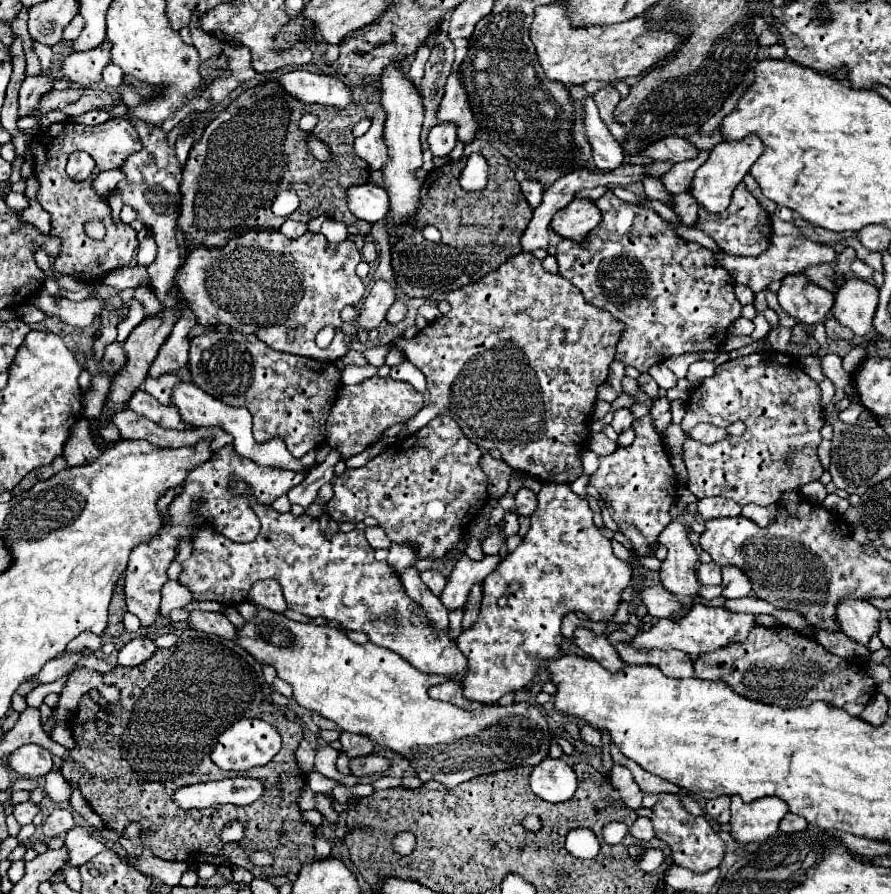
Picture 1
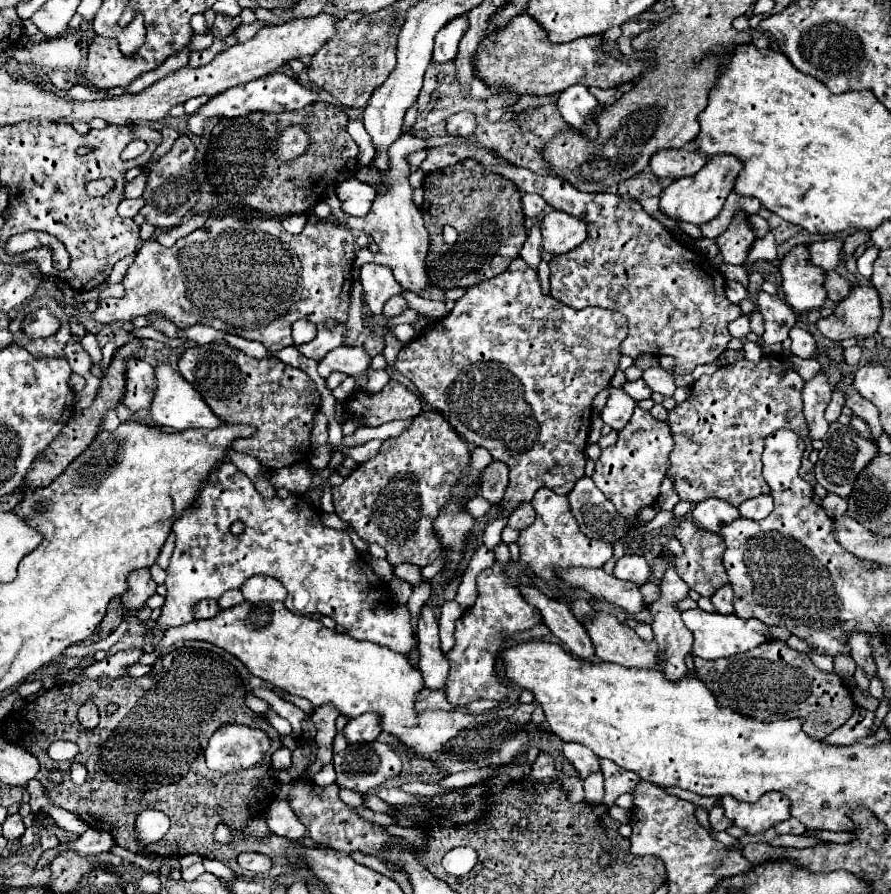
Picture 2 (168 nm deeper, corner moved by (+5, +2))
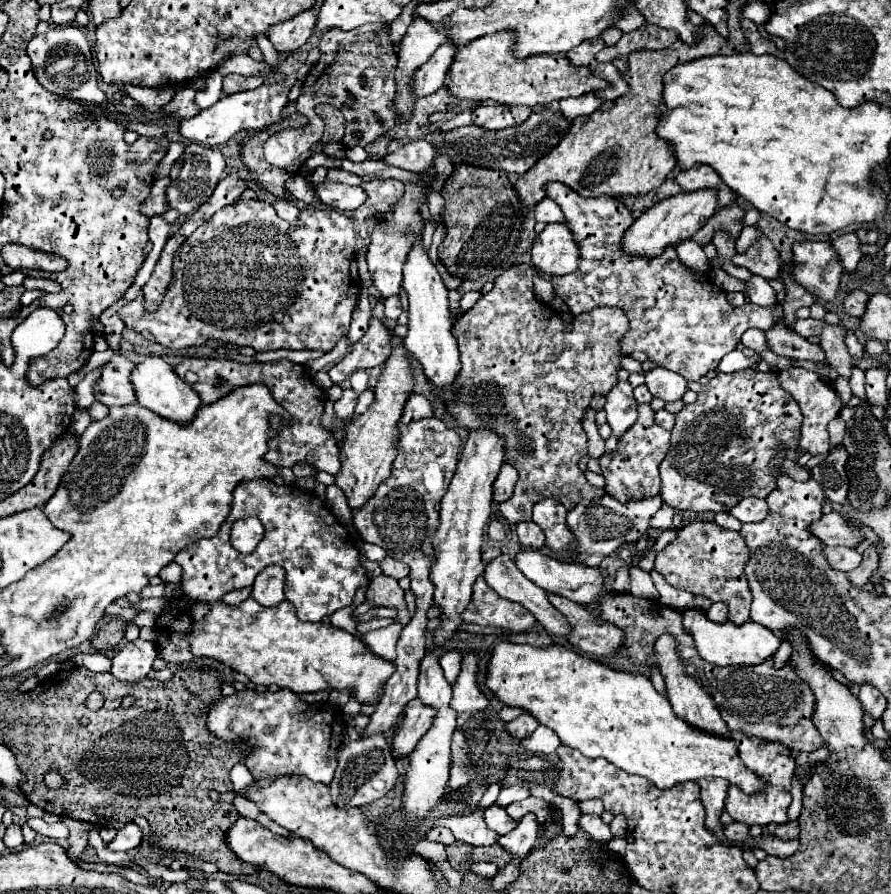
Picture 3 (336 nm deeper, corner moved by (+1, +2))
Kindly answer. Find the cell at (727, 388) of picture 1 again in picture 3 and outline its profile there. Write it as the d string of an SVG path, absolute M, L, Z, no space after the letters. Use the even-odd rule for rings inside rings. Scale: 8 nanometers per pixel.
M741 369L741 371L735 371L735 373L717 373L713 379L709 379L707 385L701 387L701 391L697 393L697 401L691 403L691 405L685 405L677 415L675 415L675 427L671 429L671 449L669 453L665 455L665 459L661 461L661 497L667 505L671 505L673 509L681 509L681 511L731 511L731 507L735 503L739 503L741 499L745 497L767 497L773 487L775 487L775 481L769 473L769 461L771 457L777 453L777 447L779 443L783 441L787 447L789 447L789 461L785 461L783 465L783 471L795 479L795 481L807 481L811 479L811 473L807 467L801 467L797 465L799 461L799 443L797 439L801 437L801 423L803 423L803 415L801 415L801 409L797 405L797 401L787 395L787 391L777 383L777 373L775 371L769 371L769 373L761 373L757 369Z

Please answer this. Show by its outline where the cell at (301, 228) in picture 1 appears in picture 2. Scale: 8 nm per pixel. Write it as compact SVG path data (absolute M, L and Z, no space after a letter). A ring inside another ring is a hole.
M295 213L295 215L285 215L281 219L283 227L289 231L289 233L301 233L301 229L305 227L307 223L307 215L305 213Z

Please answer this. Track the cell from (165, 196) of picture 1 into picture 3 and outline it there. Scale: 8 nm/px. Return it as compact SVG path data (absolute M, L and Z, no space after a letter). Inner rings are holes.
M189 143L185 153L171 167L171 173L169 173L171 183L165 191L167 207L179 211L181 215L189 215L189 213L197 211L199 205L203 205L209 199L209 195L213 193L213 189L217 187L217 181L219 181L223 169L225 169L225 157L219 149L203 147L199 143ZM185 159L187 159L187 163L185 163Z

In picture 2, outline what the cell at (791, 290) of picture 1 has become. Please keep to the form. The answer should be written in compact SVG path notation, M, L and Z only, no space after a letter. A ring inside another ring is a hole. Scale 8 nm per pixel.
M795 245L781 261L781 291L785 293L785 301L797 311L821 309L827 291L823 287L827 271L813 265L809 259L807 245Z

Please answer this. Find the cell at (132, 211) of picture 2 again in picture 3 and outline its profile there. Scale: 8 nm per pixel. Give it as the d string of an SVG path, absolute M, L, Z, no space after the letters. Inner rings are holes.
M169 177L153 183L149 197L145 199L145 203L141 203L141 213L143 215L153 217L153 215L161 215L161 213L167 211L167 207L165 207L165 187L167 185L169 185Z

